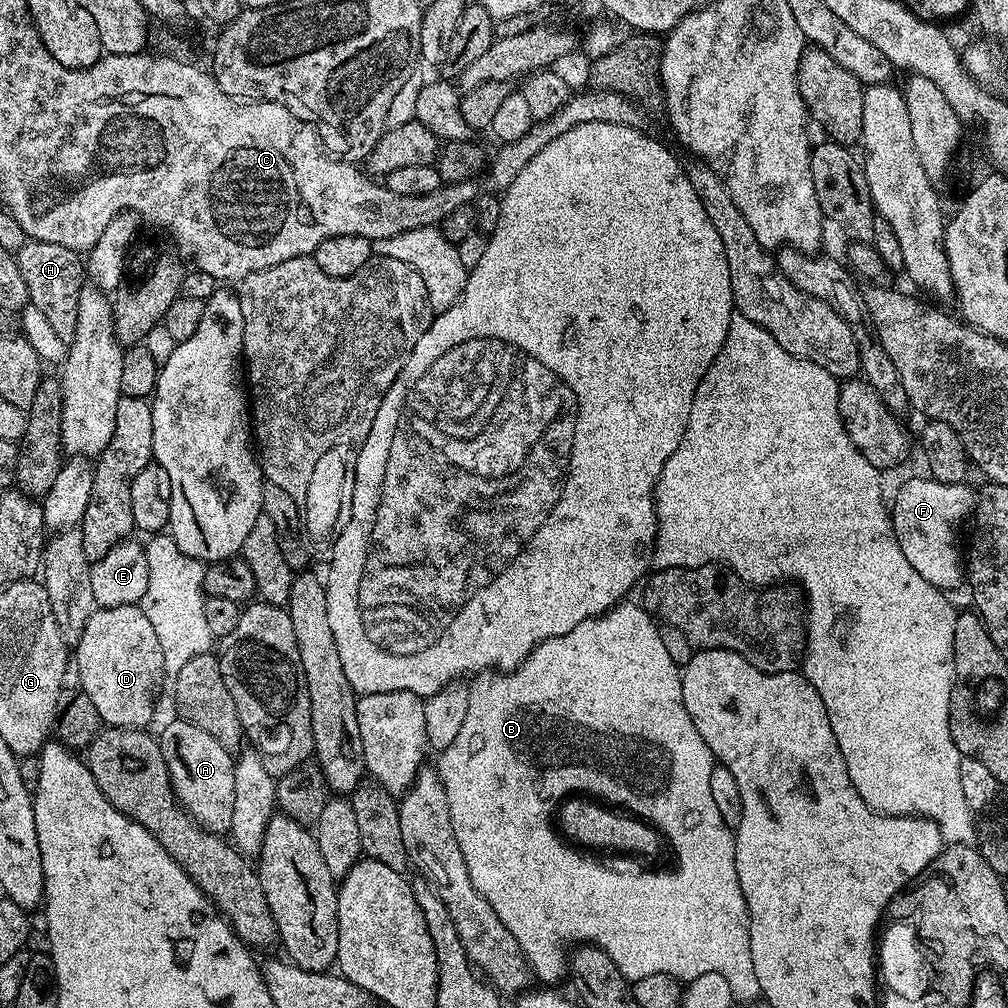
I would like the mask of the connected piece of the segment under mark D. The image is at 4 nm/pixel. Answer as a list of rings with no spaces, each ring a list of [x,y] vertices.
[[[139,605],[95,609],[74,646],[74,670],[78,672],[79,687],[94,703],[105,725],[139,729],[148,726],[166,673],[158,634]]]

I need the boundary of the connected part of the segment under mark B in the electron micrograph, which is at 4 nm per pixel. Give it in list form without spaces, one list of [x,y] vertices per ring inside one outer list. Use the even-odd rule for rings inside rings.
[[[621,602],[600,616],[589,616],[566,634],[546,638],[514,669],[503,674],[480,674],[471,681],[472,688],[467,689],[466,719],[462,721],[462,728],[458,730],[450,746],[439,753],[438,771],[442,786],[446,788],[446,802],[450,802],[450,822],[454,822],[454,838],[458,838],[458,846],[462,846],[462,858],[466,858],[466,870],[470,870],[470,882],[474,882],[474,890],[478,890],[478,894],[482,894],[482,898],[486,898],[486,902],[494,906],[494,914],[502,918],[502,926],[506,926],[506,930],[510,930],[510,934],[518,938],[518,946],[522,946],[524,957],[533,968],[535,977],[545,980],[548,983],[545,985],[555,985],[552,983],[563,976],[565,979],[570,964],[566,959],[566,952],[564,956],[564,947],[583,942],[585,945],[601,948],[608,954],[614,966],[618,966],[618,970],[624,975],[625,981],[635,982],[649,974],[670,974],[676,980],[687,982],[713,972],[722,974],[722,978],[730,982],[730,990],[737,1001],[751,1002],[760,996],[760,987],[758,974],[754,972],[754,958],[750,958],[750,918],[746,898],[738,882],[736,837],[733,829],[722,822],[722,814],[718,814],[718,805],[714,803],[714,793],[710,791],[714,757],[710,746],[702,742],[702,734],[694,730],[690,714],[686,714],[686,706],[682,702],[682,672],[666,654],[657,621],[639,603],[628,603]],[[573,794],[599,798],[651,824],[667,843],[668,840],[672,843],[680,876],[600,876],[600,864],[596,860],[582,861],[580,872],[576,872],[574,865],[568,864],[564,873],[556,876],[556,856],[566,855],[569,845],[556,844],[558,832],[554,827],[554,813],[562,801]]]

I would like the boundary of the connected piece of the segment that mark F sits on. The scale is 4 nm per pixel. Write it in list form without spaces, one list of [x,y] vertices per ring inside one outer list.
[[[923,478],[924,480],[908,480],[900,488],[900,493],[896,496],[896,501],[891,501],[890,504],[890,515],[892,517],[892,529],[894,534],[898,538],[898,546],[902,546],[902,554],[906,554],[906,562],[910,562],[910,566],[914,566],[914,570],[918,570],[918,574],[922,574],[922,578],[926,578],[928,582],[935,588],[941,590],[949,590],[948,588],[956,588],[966,576],[966,560],[962,555],[962,548],[960,552],[960,527],[964,524],[964,519],[971,517],[974,512],[974,492],[968,489],[967,483],[963,484],[947,484],[946,482],[938,482],[931,478]]]

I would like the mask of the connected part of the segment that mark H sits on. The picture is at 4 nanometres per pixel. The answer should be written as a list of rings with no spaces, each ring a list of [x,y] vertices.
[[[28,240],[14,255],[22,274],[22,282],[26,282],[28,304],[40,311],[42,319],[60,340],[72,341],[78,326],[80,289],[86,280],[86,268],[82,263],[81,253],[66,246],[54,246],[54,242]]]

